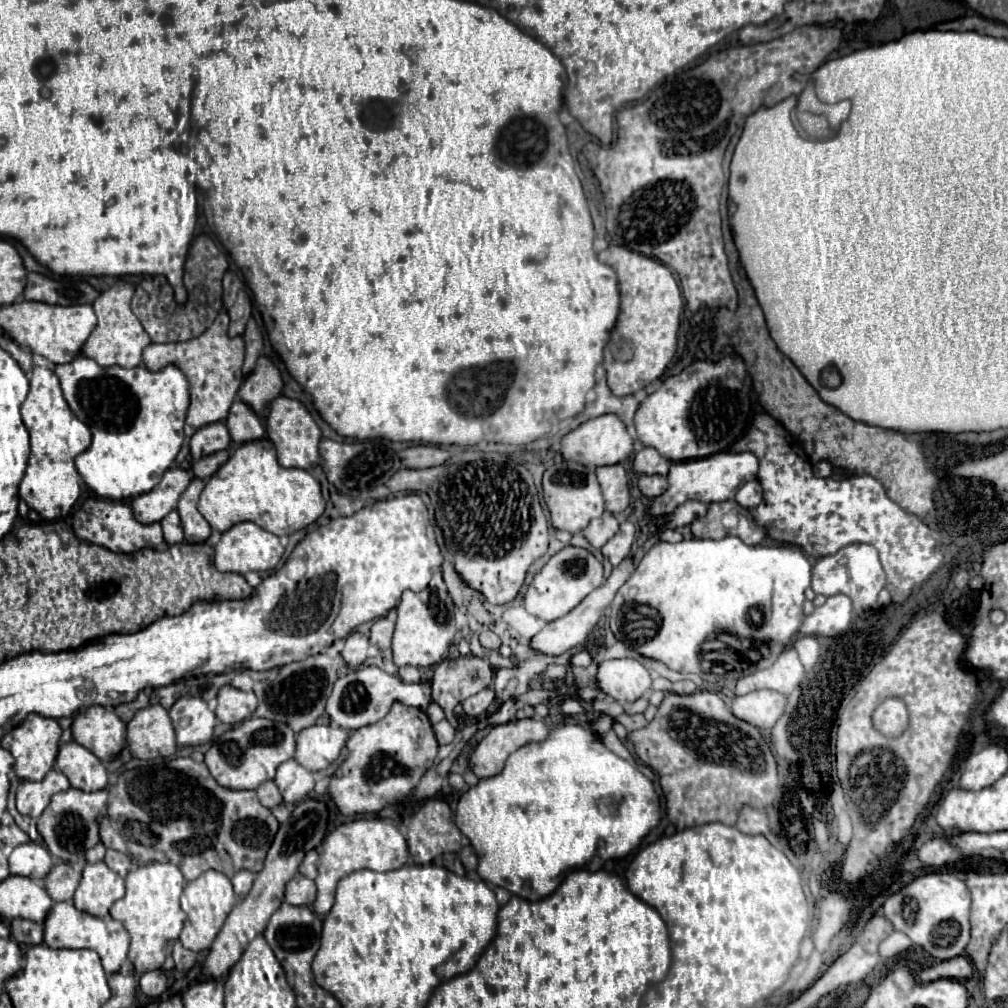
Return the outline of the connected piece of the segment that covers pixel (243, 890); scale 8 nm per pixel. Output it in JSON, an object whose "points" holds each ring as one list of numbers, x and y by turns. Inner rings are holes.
{"points":[[249,870,237,872,237,874,233,876,233,880,231,880,231,882,233,882,233,888,235,888,235,894,237,894,239,898,247,896,247,892,251,890,253,880,255,880,255,874,253,874,253,872,249,872]]}

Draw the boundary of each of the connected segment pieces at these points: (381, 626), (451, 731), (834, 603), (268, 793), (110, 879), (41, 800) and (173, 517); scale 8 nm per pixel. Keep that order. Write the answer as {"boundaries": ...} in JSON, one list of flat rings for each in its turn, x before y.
{"boundaries":[[[379,618,371,626,371,644,377,646,379,650,389,650,391,648,391,638,393,638,395,622,387,618]],[[441,720,433,726,433,732,435,732,435,738,439,744,449,744,455,736,455,728,447,722,447,720]],[[843,594,829,596,825,604,817,606,809,616,803,618,799,634,815,636,837,636,851,624,851,600]],[[263,782,259,788,257,788,257,796,259,796,259,802,267,808,275,808,279,804,283,804,283,798,281,798,281,792,277,790,277,786,273,782]],[[105,862,87,864,81,882,75,890,75,908,105,918,115,900,125,896,125,882,119,874,107,868]],[[53,768,41,782,23,780,17,788,17,810,31,818,39,818,41,812,47,808,51,796,55,792,63,792,69,788,69,780,57,768]],[[175,510,169,512,169,514,161,520,161,528,163,528,163,538,165,538,165,542,167,542,169,546,183,542,183,528,181,528,179,514,177,514]]]}

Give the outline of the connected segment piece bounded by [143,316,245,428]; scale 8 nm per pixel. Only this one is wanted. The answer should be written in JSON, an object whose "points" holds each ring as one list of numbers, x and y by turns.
{"points":[[221,316,203,332,199,338,191,338,185,342,175,344,155,344,151,342,143,350,143,364,149,370,161,370,167,364,175,364,189,380,189,392,191,392,191,404,187,410,187,424,193,428,207,426,211,422,225,420,229,414,229,408,237,396,237,390,243,382,241,366,245,356,245,344,243,338,229,338,227,336,229,318,223,316,223,336,221,336]]}

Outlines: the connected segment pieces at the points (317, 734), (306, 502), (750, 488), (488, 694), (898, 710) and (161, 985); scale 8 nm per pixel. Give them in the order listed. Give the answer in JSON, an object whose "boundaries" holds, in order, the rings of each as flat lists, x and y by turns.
{"boundaries":[[[315,724,297,734,295,760,307,770,327,770,339,760,349,732,329,724]],[[263,438,263,440,253,440,253,442,237,446,233,454,229,456,229,460,219,468,219,472,215,472,215,476,211,476,205,482,205,488,199,498,199,512,217,532,227,532,231,526,249,520,275,536,283,536,283,534,293,534,313,524,325,512,325,500,323,500,319,482,301,468,279,466,271,440]],[[749,480,749,482,745,482,745,484,737,490,737,494,735,494,735,502,741,504,743,508,751,510,751,508,757,508,757,506,761,504,761,500,763,500,761,494,763,494,761,484,759,484,757,480]],[[485,688,483,692,467,698,461,706,465,710,465,716,477,718,477,716,481,716,481,714,487,712,487,708,493,704,493,700,495,700,495,692,491,688]],[[887,698,875,712,873,724,883,736,901,736,907,730,907,708,899,698]],[[163,970,145,972,139,980,139,986,141,986,143,994,147,994,149,998,159,998,167,990,167,976]]]}

